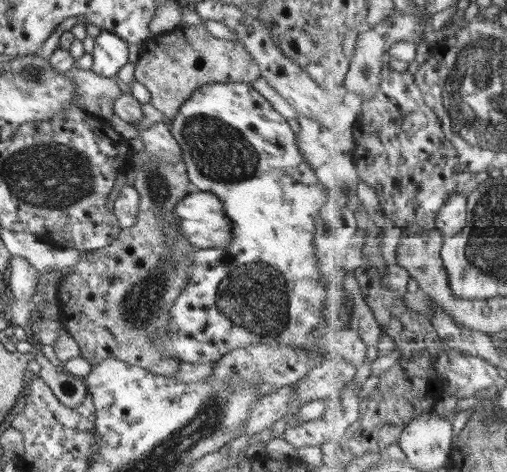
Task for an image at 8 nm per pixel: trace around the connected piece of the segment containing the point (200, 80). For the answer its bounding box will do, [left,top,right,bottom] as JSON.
[134,22,260,124]

